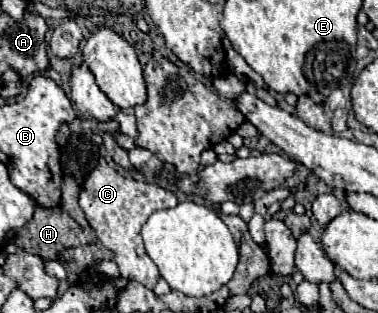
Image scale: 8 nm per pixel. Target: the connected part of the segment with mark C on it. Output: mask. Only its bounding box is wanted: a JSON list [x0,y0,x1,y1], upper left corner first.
[80,157,178,289]

